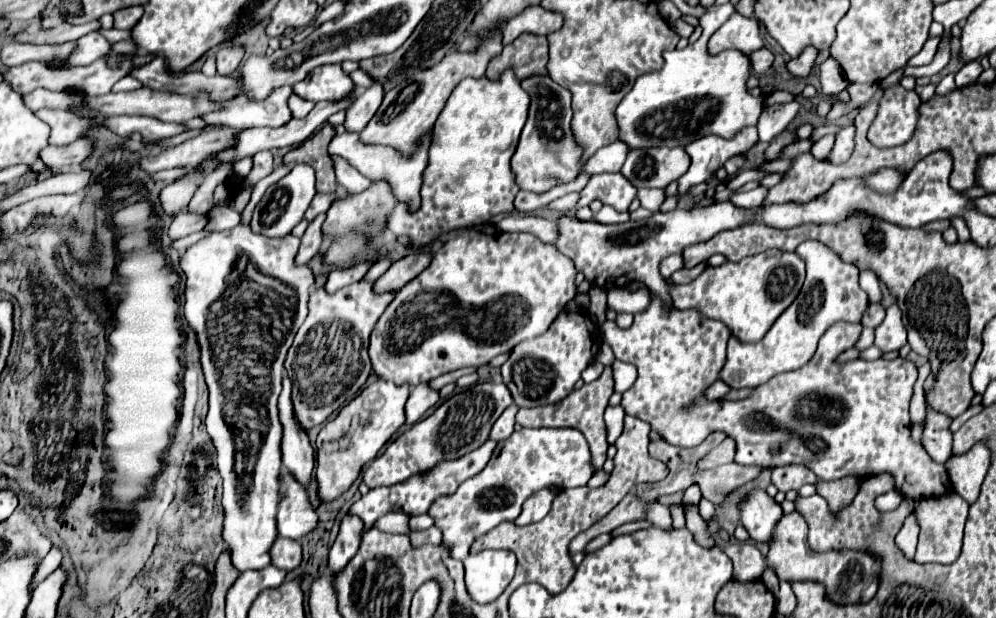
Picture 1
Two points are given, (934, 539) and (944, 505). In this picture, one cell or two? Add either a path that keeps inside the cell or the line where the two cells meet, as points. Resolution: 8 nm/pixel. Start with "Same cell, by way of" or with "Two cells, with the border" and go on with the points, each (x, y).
Same cell, by way of (939, 523)

